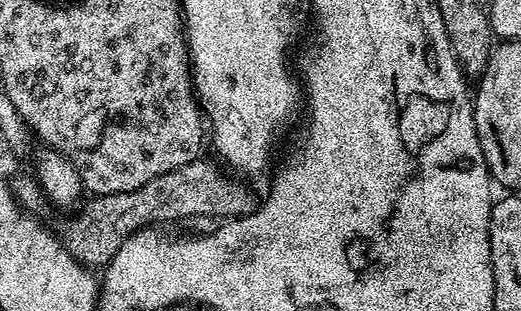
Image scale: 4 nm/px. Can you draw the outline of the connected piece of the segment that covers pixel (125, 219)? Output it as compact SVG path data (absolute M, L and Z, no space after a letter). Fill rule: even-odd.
M200 155L191 164L186 164L181 169L173 169L148 180L144 186L138 187L136 191L114 192L112 195L93 196L85 205L84 209L76 214L60 232L60 239L74 260L85 265L87 268L98 269L104 267L116 255L116 251L130 238L131 234L137 233L139 229L149 228L161 224L160 221L176 221L186 217L218 217L217 219L234 220L246 218L258 209L260 204L259 194L238 182L228 179L218 168L212 159L205 159Z

